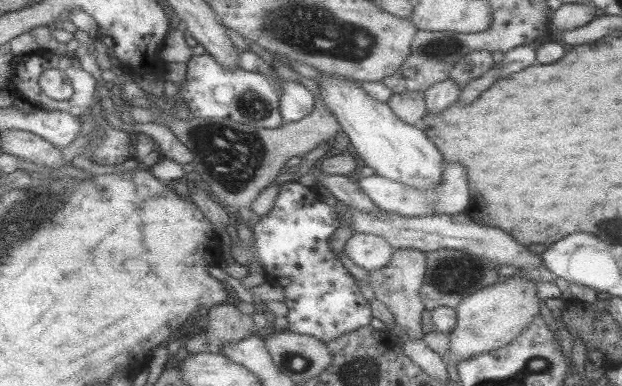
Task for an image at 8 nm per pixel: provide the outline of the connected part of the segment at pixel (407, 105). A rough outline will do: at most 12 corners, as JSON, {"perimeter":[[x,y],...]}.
{"perimeter":[[426,92],[394,93],[387,102],[401,121],[418,126]]}

